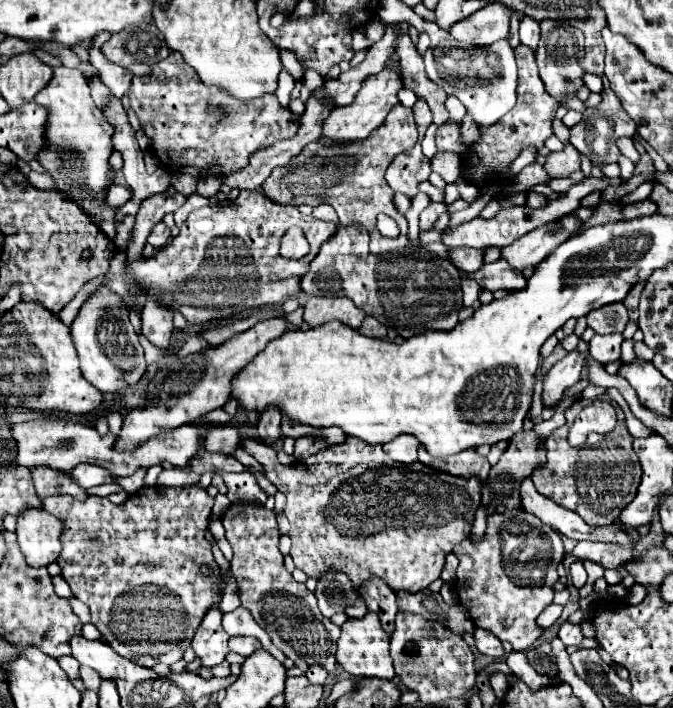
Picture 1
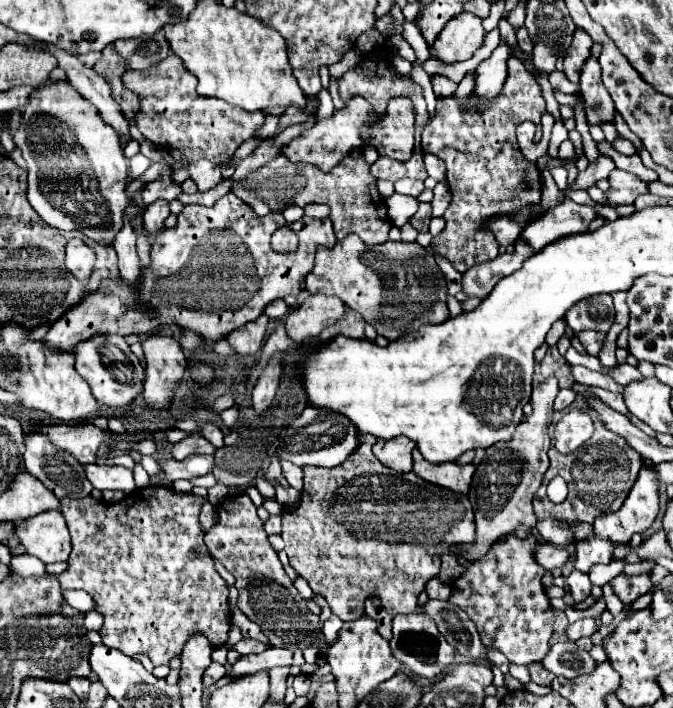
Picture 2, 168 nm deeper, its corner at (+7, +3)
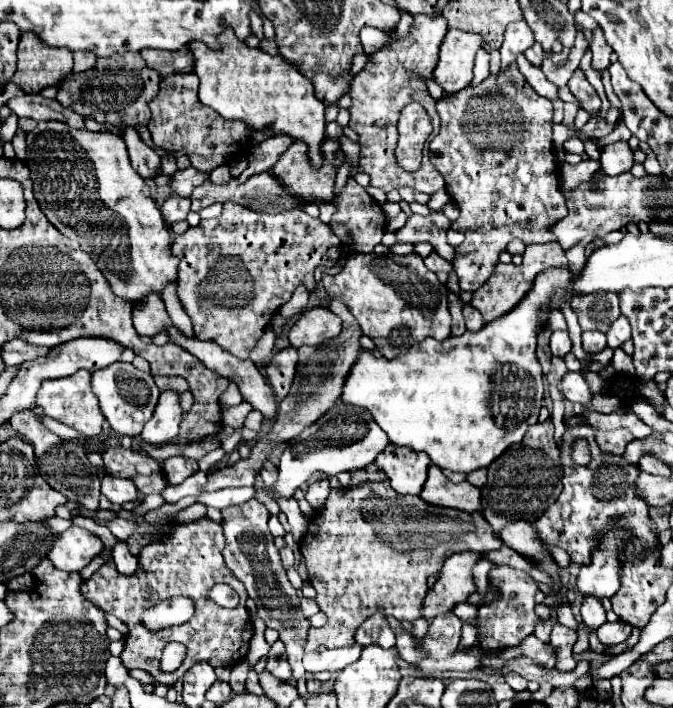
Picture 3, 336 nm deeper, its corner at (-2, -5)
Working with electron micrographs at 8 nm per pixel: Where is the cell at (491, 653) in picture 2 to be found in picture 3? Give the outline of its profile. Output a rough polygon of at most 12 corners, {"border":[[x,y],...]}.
{"border":[[506,674],[506,684],[512,690],[524,692],[528,690],[526,682],[520,674]]}

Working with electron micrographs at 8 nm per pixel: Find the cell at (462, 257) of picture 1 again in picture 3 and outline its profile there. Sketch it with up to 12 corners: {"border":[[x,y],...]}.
{"border":[[512,62],[438,102],[460,288],[568,214],[552,102]]}

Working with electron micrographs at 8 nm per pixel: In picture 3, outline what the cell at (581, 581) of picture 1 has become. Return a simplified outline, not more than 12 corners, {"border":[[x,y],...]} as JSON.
{"border":[[582,602],[582,618],[588,628],[598,630],[606,622],[600,602]]}

